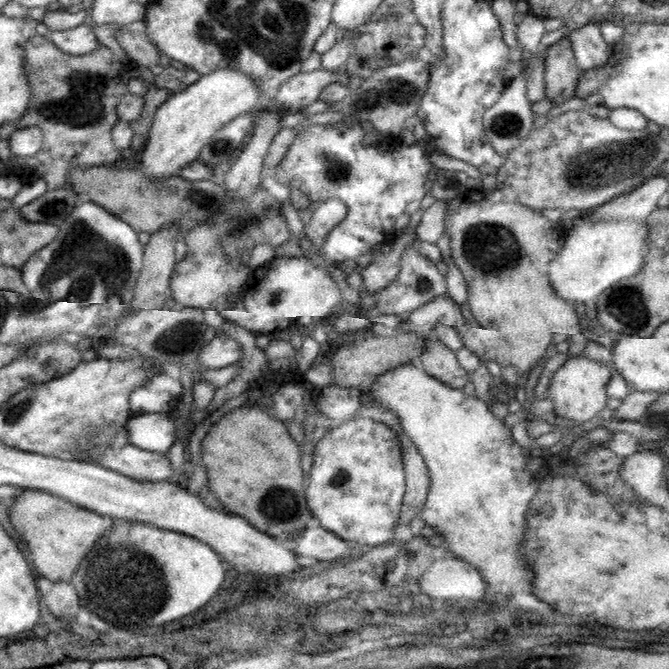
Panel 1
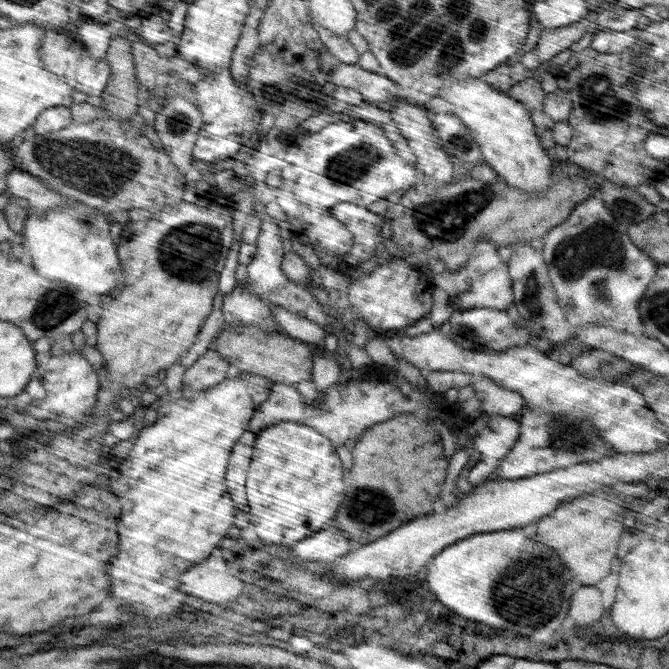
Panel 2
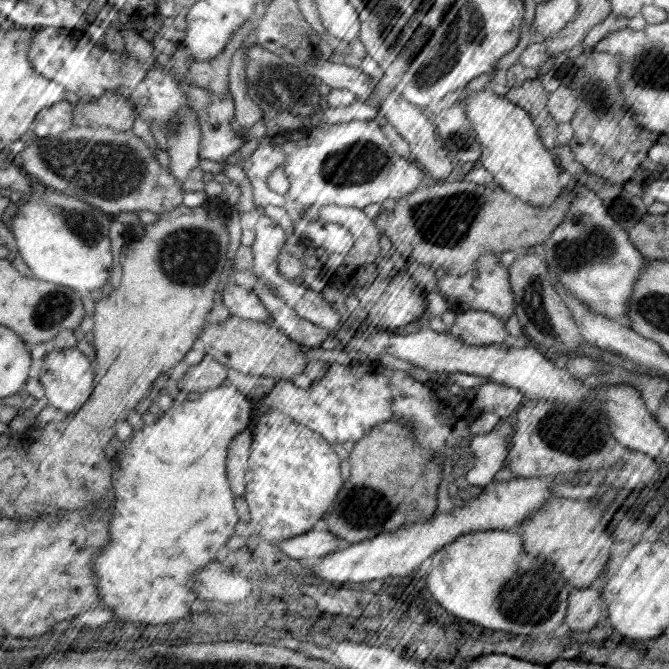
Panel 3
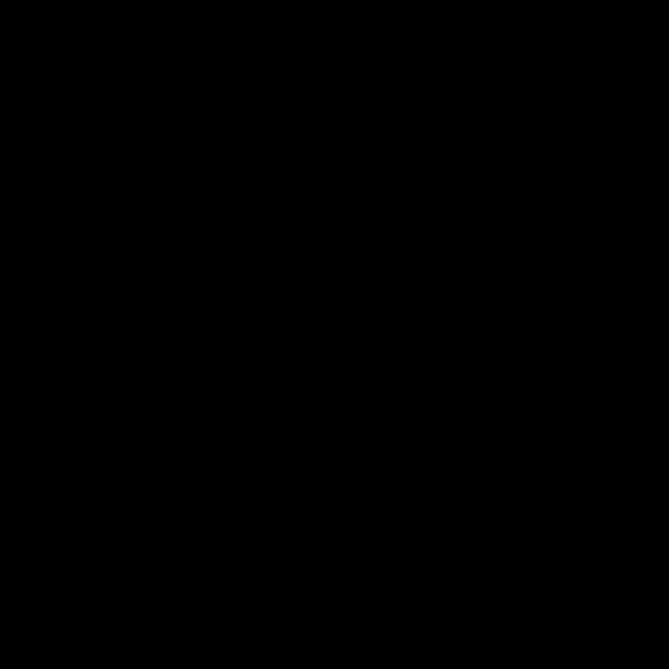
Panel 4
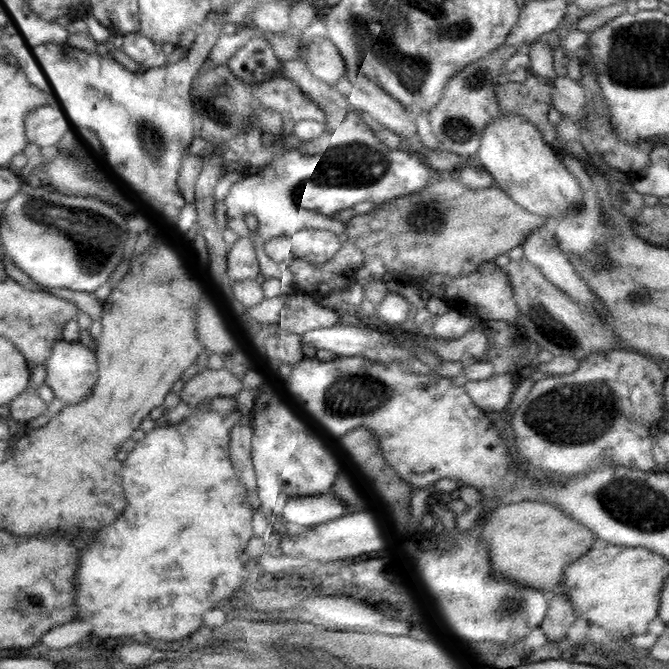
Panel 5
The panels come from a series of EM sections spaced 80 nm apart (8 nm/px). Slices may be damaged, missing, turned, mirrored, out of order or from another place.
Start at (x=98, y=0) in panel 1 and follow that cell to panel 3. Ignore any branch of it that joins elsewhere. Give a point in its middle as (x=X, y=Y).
(x=550, y=18)

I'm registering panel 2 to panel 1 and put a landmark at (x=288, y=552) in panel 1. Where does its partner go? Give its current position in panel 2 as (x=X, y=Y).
(x=366, y=553)

